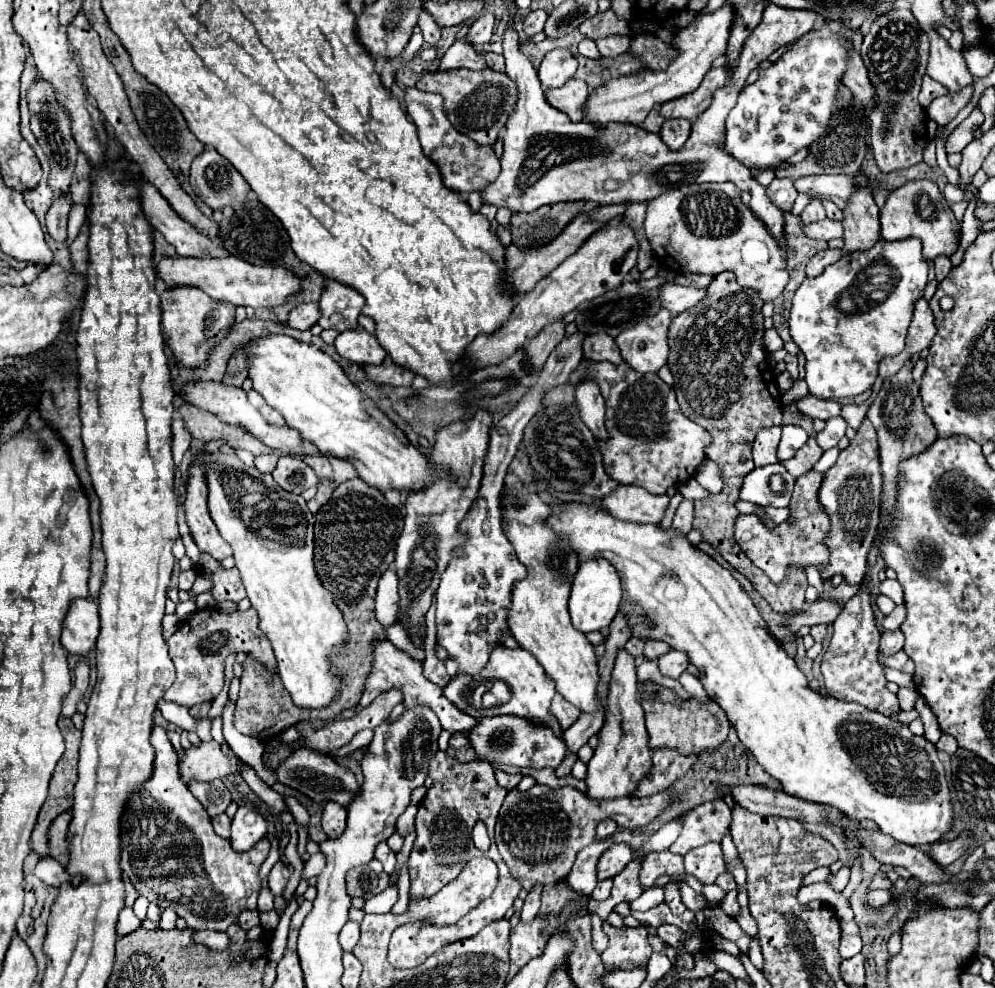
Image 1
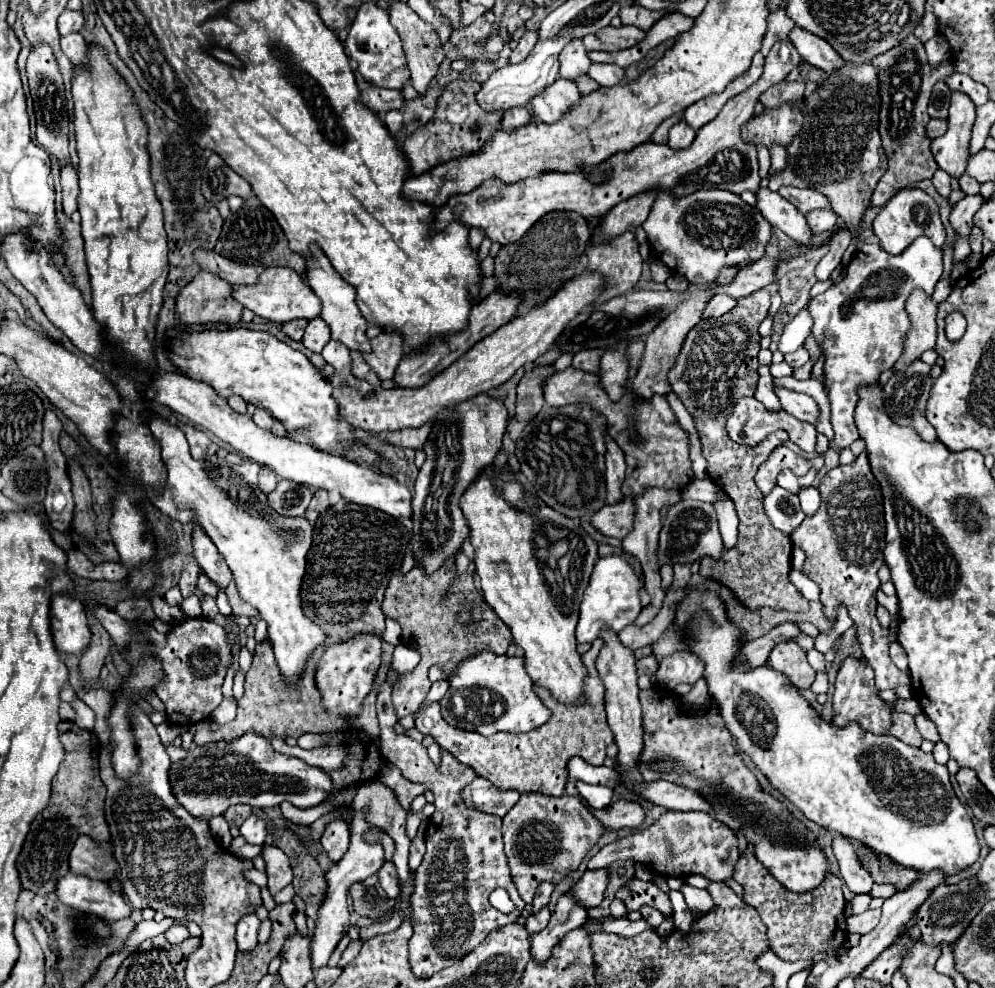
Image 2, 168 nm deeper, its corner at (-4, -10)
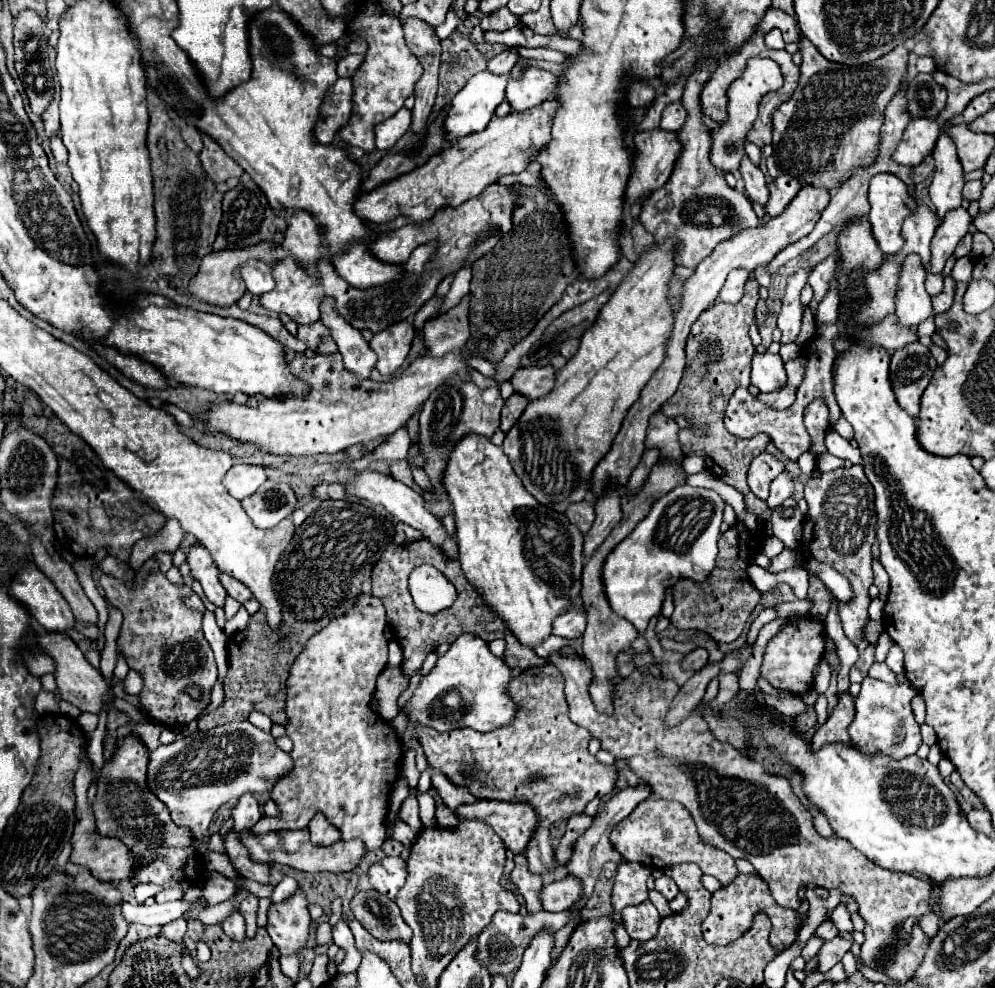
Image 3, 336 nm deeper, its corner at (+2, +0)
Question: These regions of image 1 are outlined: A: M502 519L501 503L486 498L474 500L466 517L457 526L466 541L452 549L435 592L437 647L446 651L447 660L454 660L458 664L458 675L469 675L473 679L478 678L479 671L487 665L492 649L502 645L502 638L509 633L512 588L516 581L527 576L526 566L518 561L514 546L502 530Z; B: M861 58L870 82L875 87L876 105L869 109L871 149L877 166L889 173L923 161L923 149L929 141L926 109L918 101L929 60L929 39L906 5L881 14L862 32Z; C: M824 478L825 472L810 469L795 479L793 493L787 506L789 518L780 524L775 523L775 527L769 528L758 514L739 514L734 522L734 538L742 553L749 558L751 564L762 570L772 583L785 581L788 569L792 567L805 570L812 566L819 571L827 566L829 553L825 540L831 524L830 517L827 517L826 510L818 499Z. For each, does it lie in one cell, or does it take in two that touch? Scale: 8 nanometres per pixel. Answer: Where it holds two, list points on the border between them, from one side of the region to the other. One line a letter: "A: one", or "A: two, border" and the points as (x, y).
A: one
B: one
C: one

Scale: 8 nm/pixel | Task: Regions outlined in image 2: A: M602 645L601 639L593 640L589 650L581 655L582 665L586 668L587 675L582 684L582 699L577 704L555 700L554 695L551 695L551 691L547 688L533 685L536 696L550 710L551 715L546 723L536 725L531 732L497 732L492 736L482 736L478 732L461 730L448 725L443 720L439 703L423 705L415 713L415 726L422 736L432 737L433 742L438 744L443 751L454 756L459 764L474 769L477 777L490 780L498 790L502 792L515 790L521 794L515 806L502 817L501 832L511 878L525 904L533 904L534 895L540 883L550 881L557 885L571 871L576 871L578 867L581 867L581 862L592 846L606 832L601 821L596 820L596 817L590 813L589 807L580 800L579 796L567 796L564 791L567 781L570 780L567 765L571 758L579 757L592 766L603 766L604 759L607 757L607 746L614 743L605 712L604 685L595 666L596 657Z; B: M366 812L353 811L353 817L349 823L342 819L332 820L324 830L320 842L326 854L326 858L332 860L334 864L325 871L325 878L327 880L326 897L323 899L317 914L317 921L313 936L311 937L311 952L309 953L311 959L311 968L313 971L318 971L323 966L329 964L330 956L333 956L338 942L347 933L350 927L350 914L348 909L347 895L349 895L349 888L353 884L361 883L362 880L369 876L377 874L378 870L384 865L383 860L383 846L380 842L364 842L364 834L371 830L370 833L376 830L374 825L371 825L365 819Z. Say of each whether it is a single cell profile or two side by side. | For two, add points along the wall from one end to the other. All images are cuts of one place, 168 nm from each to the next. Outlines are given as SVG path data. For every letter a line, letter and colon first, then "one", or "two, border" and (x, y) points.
A: two, border (521, 794), (524, 792), (537, 792), (553, 796), (564, 795)
B: two, border (349, 823), (350, 837), (348, 846), (343, 855), (334, 863)

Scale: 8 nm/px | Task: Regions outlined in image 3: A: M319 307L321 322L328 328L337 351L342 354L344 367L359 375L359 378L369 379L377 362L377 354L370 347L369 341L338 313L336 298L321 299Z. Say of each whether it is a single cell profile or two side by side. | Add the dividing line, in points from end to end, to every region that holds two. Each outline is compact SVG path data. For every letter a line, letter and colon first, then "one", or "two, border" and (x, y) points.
A: one

